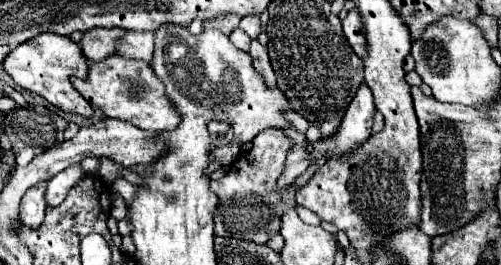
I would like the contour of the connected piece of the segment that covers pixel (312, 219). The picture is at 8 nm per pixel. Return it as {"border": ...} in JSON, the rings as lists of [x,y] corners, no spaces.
{"border":[[[296,205],[295,209],[304,223],[313,226],[319,226],[321,224],[321,219],[318,217],[318,215],[308,210],[307,208],[303,208],[300,205]]]}

